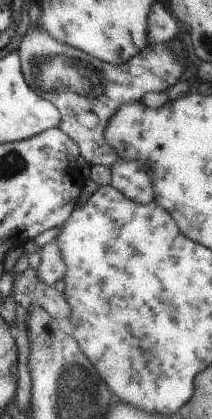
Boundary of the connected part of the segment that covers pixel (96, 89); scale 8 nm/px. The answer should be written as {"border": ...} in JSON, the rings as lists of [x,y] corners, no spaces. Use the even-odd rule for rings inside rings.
{"border":[[[36,25],[34,29],[30,27],[27,29],[16,51],[19,53],[20,69],[27,86],[38,97],[48,100],[52,105],[55,105],[55,108],[60,112],[58,129],[61,129],[63,133],[77,145],[80,156],[91,166],[94,164],[111,166],[115,162],[115,159],[118,159],[117,153],[109,146],[103,134],[108,122],[110,122],[110,118],[117,109],[120,109],[123,105],[129,104],[130,102],[141,103],[141,98],[145,93],[165,93],[167,88],[174,85],[180,79],[193,78],[196,64],[193,58],[189,61],[177,60],[162,42],[161,44],[145,46],[122,65],[110,65],[87,56],[80,50],[75,50],[63,43],[55,42],[51,37],[48,37],[38,25]],[[82,111],[90,111],[97,115],[99,125],[93,129],[87,129],[81,126],[77,122],[77,113]]]}

